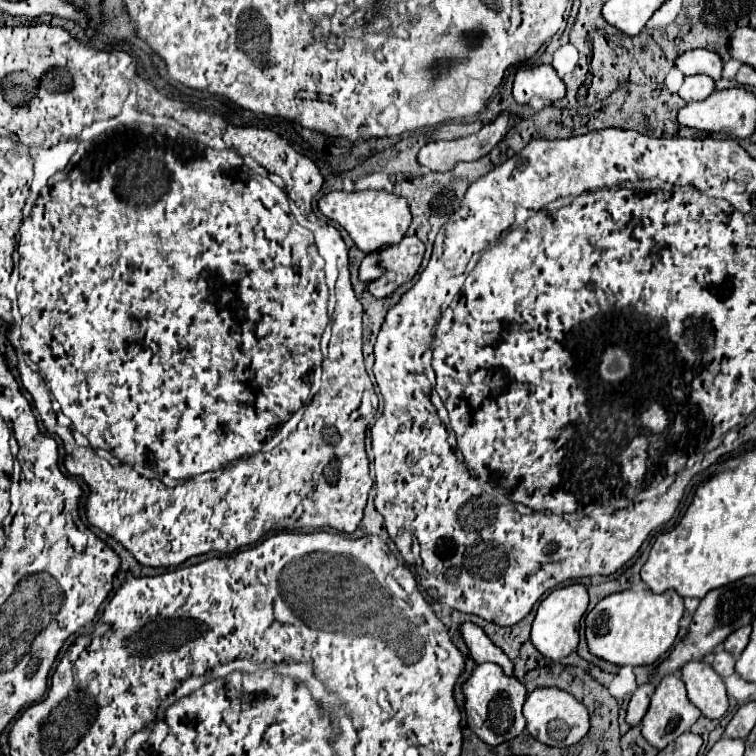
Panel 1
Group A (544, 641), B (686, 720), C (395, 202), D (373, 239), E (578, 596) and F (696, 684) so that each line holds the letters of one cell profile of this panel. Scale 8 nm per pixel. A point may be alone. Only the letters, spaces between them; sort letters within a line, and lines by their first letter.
A E
B
C D
F

